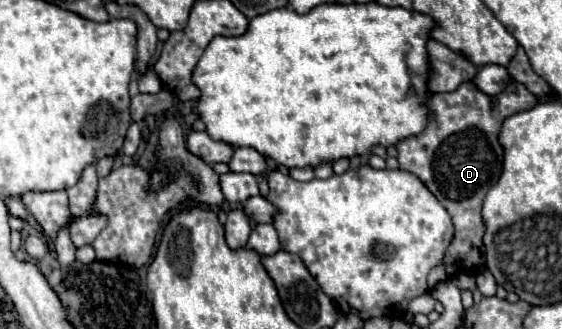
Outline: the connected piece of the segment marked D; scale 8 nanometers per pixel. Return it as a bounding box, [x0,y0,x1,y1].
[398,81,540,289]

